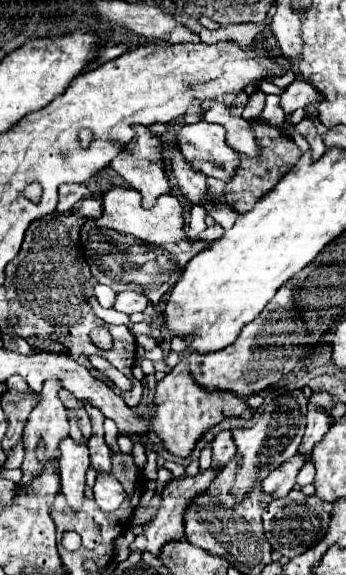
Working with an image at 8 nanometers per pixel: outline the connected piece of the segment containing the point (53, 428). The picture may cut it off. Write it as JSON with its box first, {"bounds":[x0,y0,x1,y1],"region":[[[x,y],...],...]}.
{"bounds":[20,380,70,488],"region":[[[54,380],[46,382],[46,386],[44,386],[44,390],[42,390],[42,400],[40,400],[40,404],[32,410],[32,414],[30,414],[28,422],[26,422],[26,428],[24,428],[24,450],[26,450],[26,456],[24,456],[24,462],[22,462],[22,472],[24,472],[24,476],[22,476],[22,480],[20,480],[20,484],[22,484],[24,488],[26,488],[36,476],[42,474],[42,466],[44,466],[44,464],[36,458],[36,448],[38,448],[38,444],[44,444],[46,458],[52,462],[52,460],[60,458],[58,444],[60,444],[64,438],[68,438],[68,434],[70,434],[66,408],[62,406],[62,402],[60,402],[60,398],[58,398],[58,390],[60,390],[58,382],[54,382]]]}

